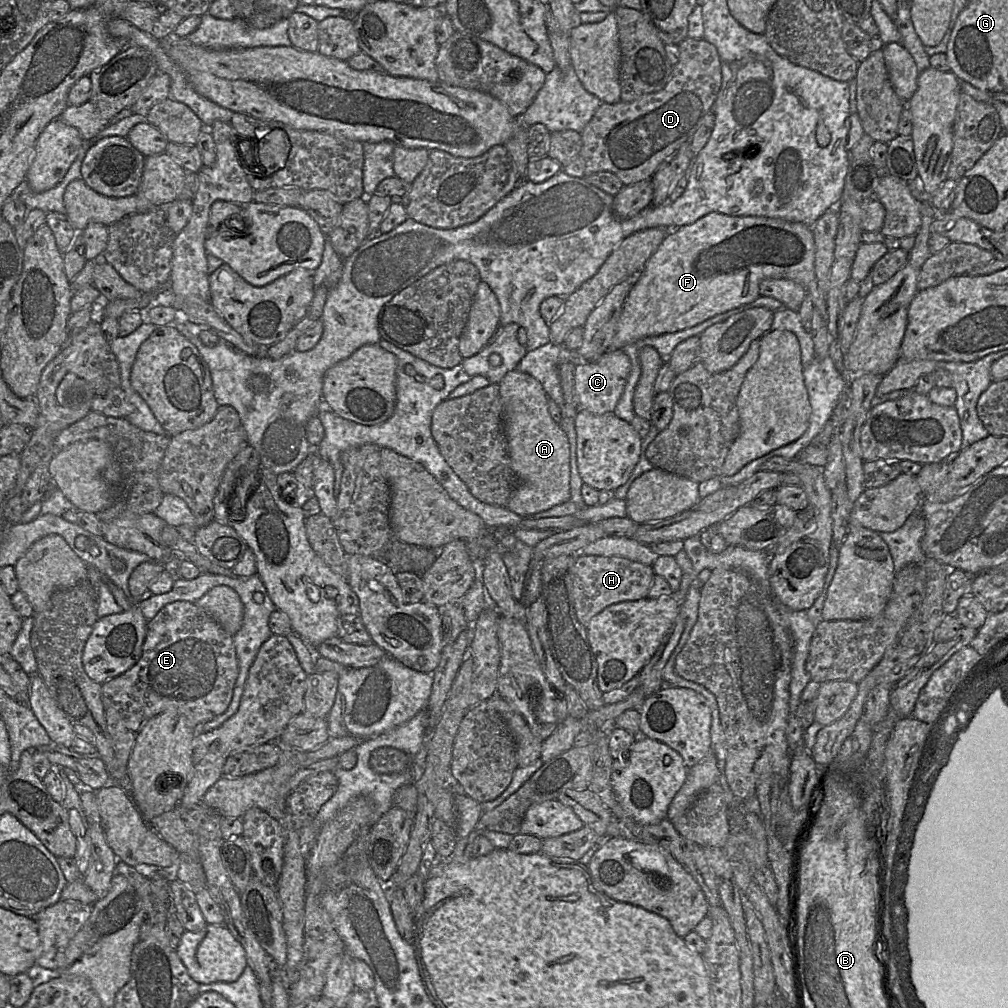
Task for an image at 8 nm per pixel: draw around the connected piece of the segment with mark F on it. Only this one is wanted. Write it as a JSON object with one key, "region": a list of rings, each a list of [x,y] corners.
{"region":[[[712,212],[698,219],[693,224],[668,230],[669,232],[663,242],[660,244],[655,253],[649,258],[643,270],[636,276],[636,282],[631,287],[627,297],[625,298],[616,325],[616,332],[610,344],[610,351],[622,350],[626,345],[643,338],[678,332],[691,328],[718,314],[722,314],[742,305],[751,303],[760,296],[759,285],[765,279],[788,279],[802,285],[806,289],[807,294],[811,297],[814,308],[818,310],[827,325],[828,310],[826,295],[820,291],[815,275],[815,243],[811,227],[802,223],[789,222],[779,218],[768,218],[763,216],[729,216]]]}

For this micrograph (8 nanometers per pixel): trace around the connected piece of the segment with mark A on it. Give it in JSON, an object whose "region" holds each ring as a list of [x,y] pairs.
{"region":[[[510,370],[498,383],[502,419],[517,485],[506,508],[529,517],[570,500],[570,444],[548,410],[548,397],[533,376]]]}

